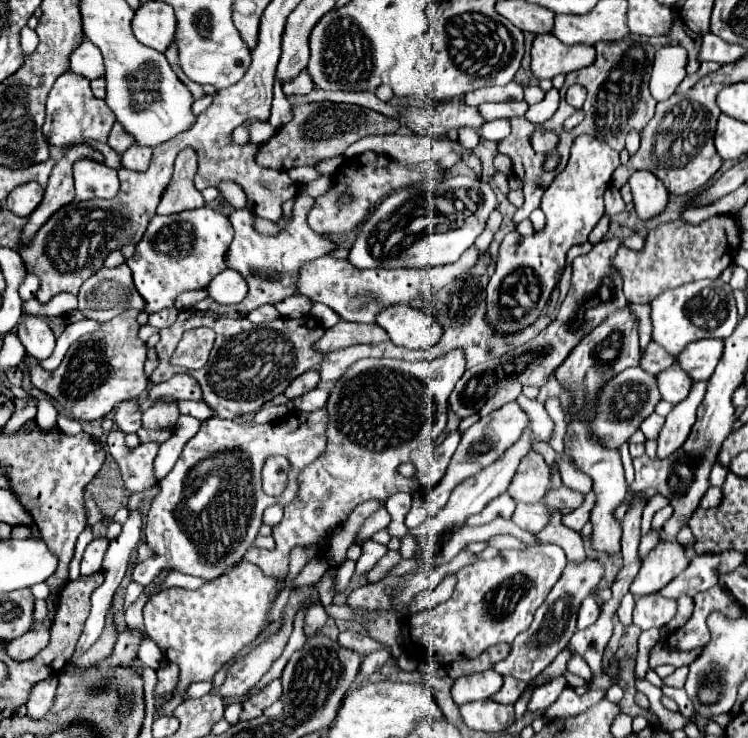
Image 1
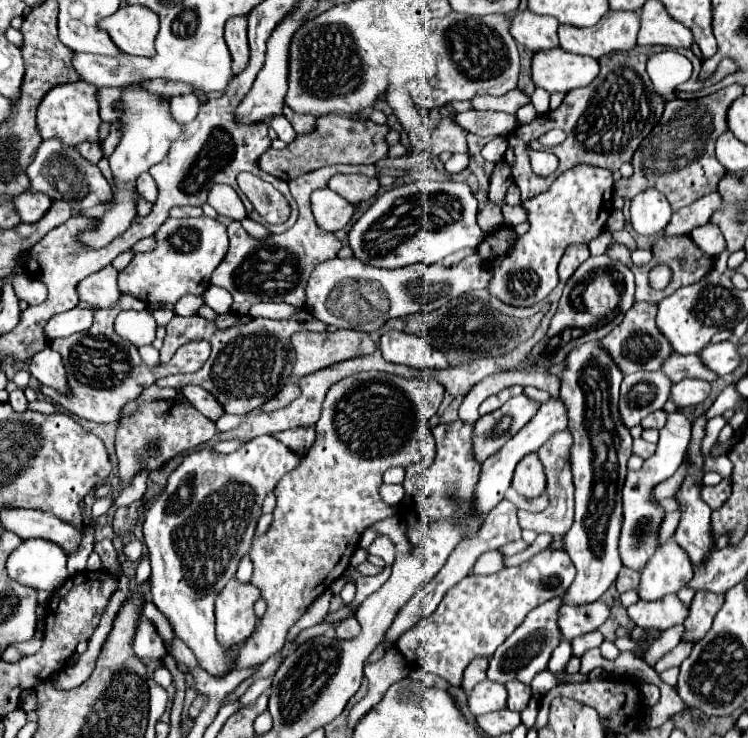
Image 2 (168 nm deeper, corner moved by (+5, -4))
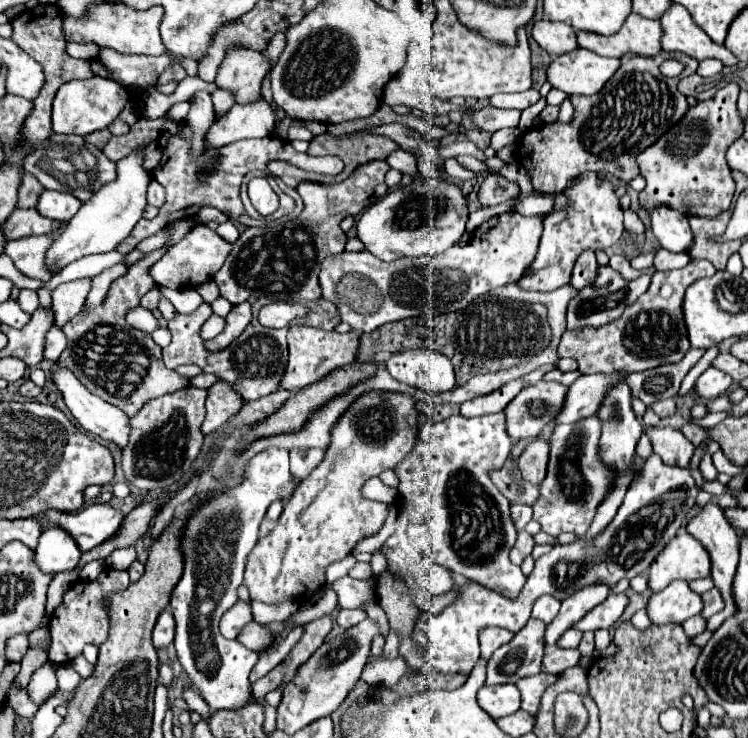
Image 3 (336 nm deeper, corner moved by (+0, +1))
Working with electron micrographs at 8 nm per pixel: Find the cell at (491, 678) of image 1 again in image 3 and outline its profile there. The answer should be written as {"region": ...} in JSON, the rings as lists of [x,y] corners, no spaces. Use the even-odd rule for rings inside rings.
{"region":[[[504,684],[504,686],[494,686],[494,688],[482,686],[478,692],[478,704],[494,720],[516,714],[520,710],[520,702],[522,702],[522,698],[514,684]]]}

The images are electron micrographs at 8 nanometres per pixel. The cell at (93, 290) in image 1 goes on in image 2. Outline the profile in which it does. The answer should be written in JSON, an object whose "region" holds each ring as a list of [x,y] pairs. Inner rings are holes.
{"region":[[[107,265],[101,271],[89,275],[77,285],[79,301],[87,305],[97,305],[97,309],[109,309],[117,305],[121,299],[121,291],[117,289],[117,271]]]}

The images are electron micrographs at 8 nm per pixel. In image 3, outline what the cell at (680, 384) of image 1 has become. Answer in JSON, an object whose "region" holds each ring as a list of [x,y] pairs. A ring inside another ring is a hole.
{"region":[[[710,366],[696,382],[696,392],[698,396],[710,400],[710,398],[716,398],[720,394],[724,394],[728,388],[732,386],[732,378],[726,376],[726,372]]]}

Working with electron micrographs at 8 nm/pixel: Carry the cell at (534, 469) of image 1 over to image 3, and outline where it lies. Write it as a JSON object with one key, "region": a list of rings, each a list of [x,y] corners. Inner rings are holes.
{"region":[[[542,438],[532,440],[518,458],[518,470],[522,472],[522,478],[530,484],[540,484],[540,480],[546,476],[546,464],[548,464],[548,442]]]}

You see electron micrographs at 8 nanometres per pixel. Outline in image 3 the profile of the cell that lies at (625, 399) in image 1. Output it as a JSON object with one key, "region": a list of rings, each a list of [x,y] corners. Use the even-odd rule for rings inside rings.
{"region":[[[692,348],[676,364],[658,366],[658,368],[646,370],[646,372],[632,372],[626,378],[626,384],[630,386],[632,394],[636,394],[646,406],[650,406],[662,398],[672,398],[678,394],[680,384],[682,384],[684,376],[688,374],[688,370],[702,358],[704,352],[706,350]]]}

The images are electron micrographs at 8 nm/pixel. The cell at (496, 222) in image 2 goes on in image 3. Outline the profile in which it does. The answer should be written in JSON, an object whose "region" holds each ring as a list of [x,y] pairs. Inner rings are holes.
{"region":[[[490,174],[490,176],[486,176],[486,180],[482,182],[482,186],[478,190],[478,200],[482,206],[496,206],[500,202],[514,198],[516,194],[520,194],[520,188],[514,182],[508,182],[502,176]]]}

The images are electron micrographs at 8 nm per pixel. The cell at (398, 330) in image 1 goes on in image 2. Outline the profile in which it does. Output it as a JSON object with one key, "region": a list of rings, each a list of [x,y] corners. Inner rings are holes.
{"region":[[[397,329],[385,331],[379,341],[379,349],[385,361],[405,363],[417,369],[443,369],[447,365],[445,355],[429,345],[423,337],[413,333],[403,333]]]}

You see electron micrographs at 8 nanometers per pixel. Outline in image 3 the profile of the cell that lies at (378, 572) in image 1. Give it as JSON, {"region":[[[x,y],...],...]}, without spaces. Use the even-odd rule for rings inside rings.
{"region":[[[358,562],[358,564],[348,572],[348,576],[366,580],[366,578],[372,578],[372,568],[370,568],[370,564],[366,564],[366,562]]]}

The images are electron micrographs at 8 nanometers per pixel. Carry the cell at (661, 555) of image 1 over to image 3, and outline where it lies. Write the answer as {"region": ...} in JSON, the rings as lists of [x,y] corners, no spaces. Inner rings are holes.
{"region":[[[680,532],[656,556],[650,566],[648,586],[652,592],[664,590],[672,580],[696,580],[710,576],[710,556],[706,548],[688,532]]]}

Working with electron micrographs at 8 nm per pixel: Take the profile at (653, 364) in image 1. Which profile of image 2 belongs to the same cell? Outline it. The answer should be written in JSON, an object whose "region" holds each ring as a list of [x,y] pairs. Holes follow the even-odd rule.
{"region":[[[671,353],[665,359],[661,371],[673,383],[677,383],[677,381],[681,381],[685,377],[697,377],[697,379],[705,379],[705,381],[713,381],[715,379],[715,375],[709,373],[709,369],[705,369],[701,365],[699,355],[679,355],[679,353]]]}

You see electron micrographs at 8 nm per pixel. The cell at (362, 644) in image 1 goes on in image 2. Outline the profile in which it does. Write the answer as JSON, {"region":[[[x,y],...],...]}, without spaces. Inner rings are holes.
{"region":[[[355,617],[343,619],[335,629],[337,639],[355,639],[359,633],[361,633],[361,625],[359,625],[359,621]]]}

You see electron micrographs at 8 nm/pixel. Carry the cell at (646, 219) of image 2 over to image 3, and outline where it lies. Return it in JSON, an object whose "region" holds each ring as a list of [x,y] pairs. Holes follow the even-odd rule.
{"region":[[[656,208],[650,214],[654,236],[660,240],[662,248],[670,252],[690,252],[692,248],[692,232],[688,218],[672,208]]]}

